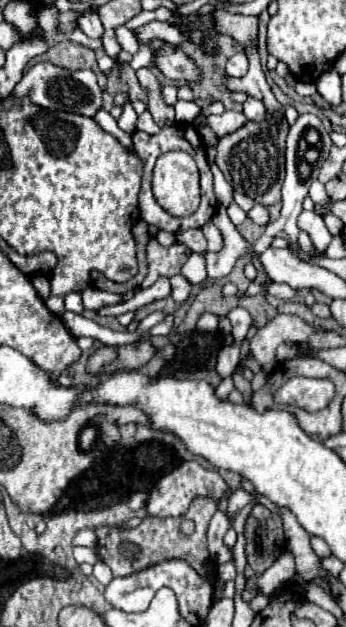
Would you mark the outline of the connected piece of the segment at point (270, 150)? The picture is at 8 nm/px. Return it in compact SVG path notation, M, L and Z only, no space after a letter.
M262 68L258 72L248 72L244 78L226 78L226 86L230 90L244 92L252 98L260 98L266 106L266 118L262 122L248 122L240 130L220 138L216 148L218 152L218 168L224 178L236 192L244 192L258 204L278 204L282 200L282 178L284 178L284 152L286 152L286 134L290 130L284 118L284 106L274 98Z

